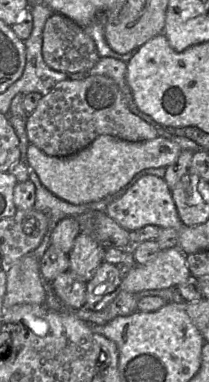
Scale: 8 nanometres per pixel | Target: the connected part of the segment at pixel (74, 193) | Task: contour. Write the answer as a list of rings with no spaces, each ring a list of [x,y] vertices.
[[[100,135],[90,145],[81,151],[66,157],[50,156],[34,144],[27,148],[27,164],[34,169],[41,183],[56,196],[73,204],[85,204],[98,201],[107,195],[117,192],[130,183],[133,177],[147,168],[167,167],[174,163],[182,148],[170,139],[158,136],[149,141],[131,142],[112,135]]]

